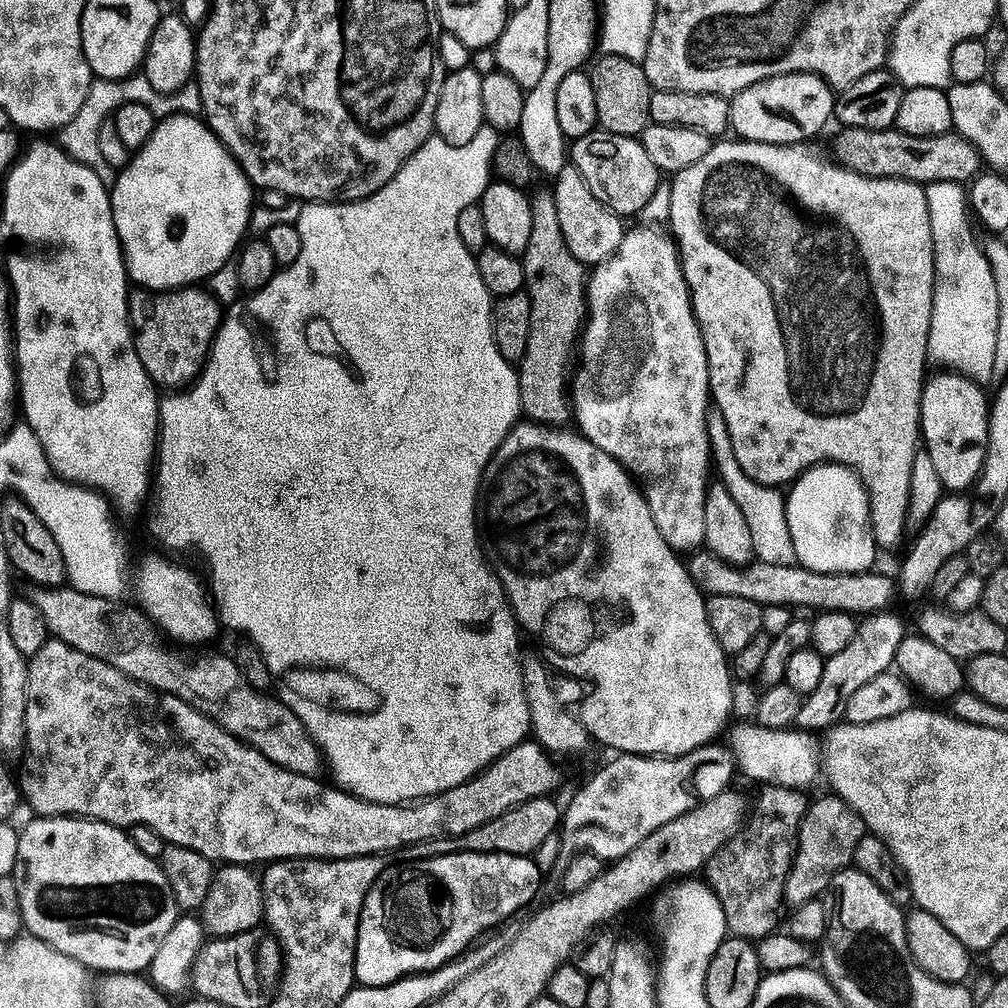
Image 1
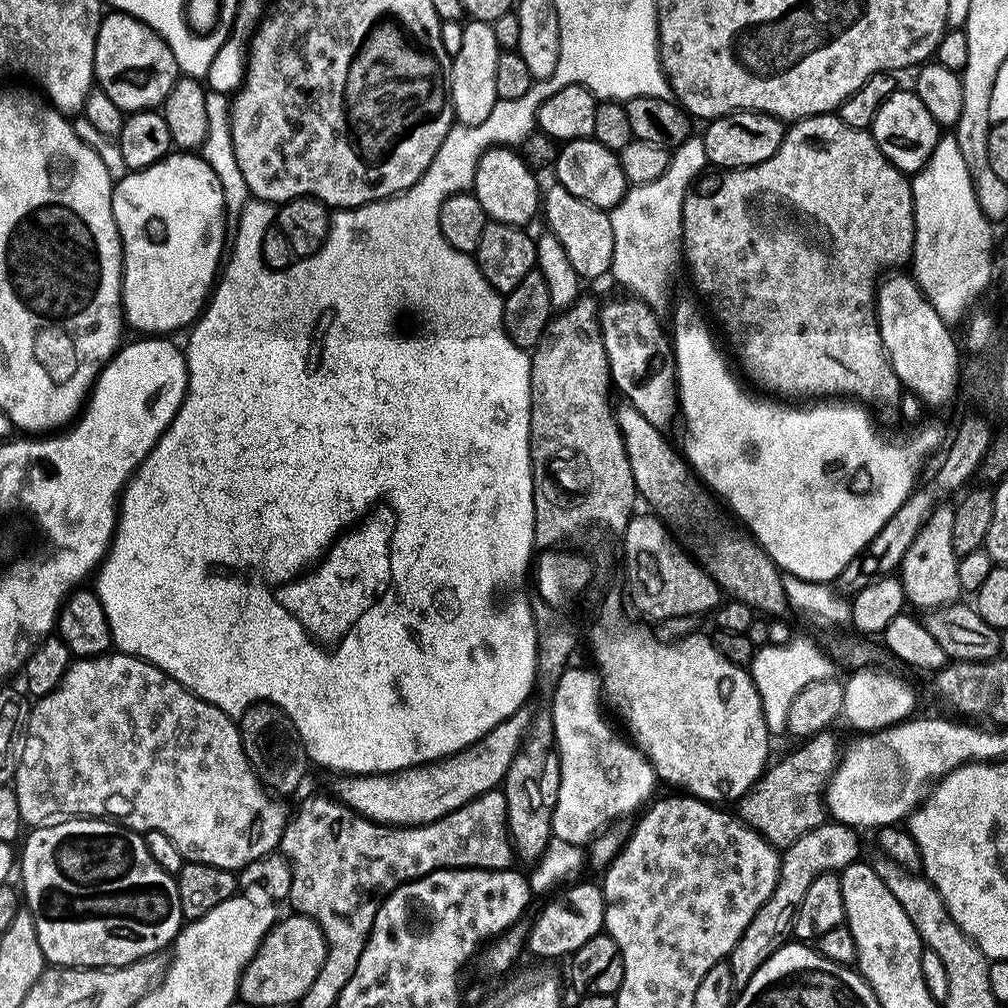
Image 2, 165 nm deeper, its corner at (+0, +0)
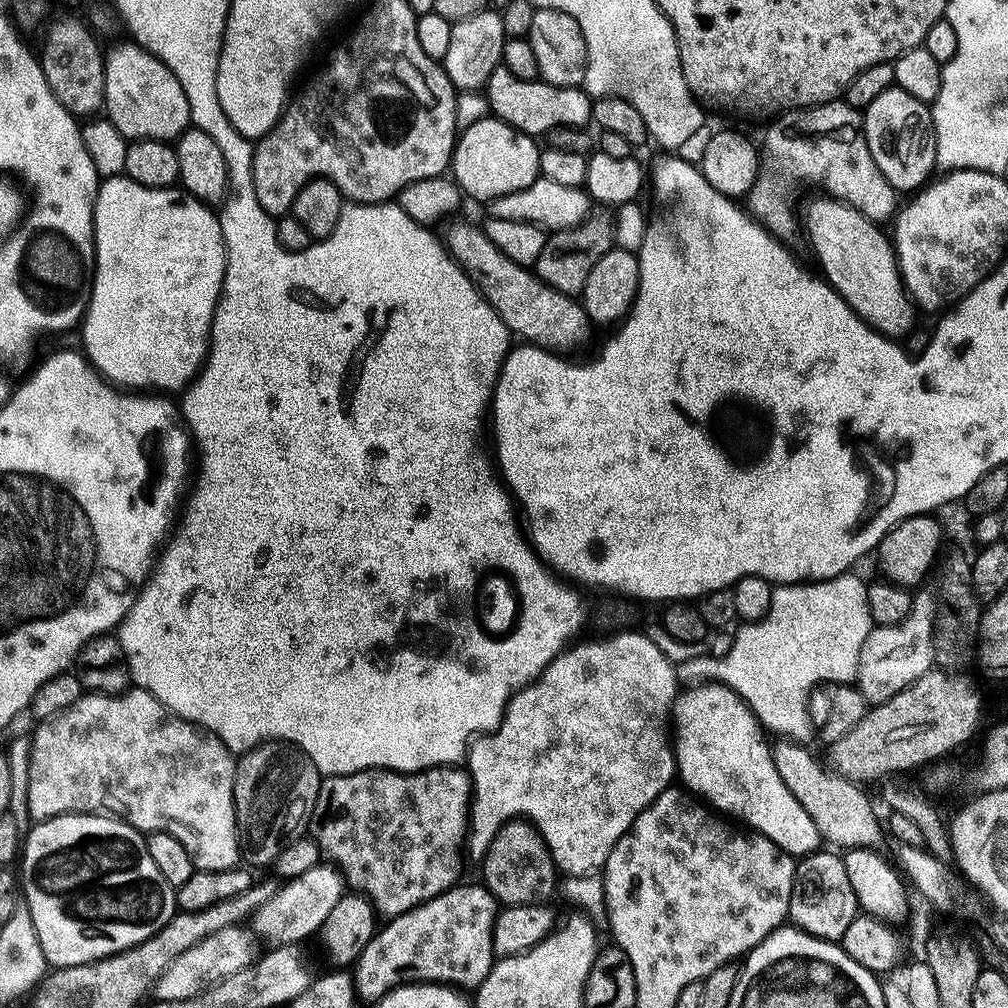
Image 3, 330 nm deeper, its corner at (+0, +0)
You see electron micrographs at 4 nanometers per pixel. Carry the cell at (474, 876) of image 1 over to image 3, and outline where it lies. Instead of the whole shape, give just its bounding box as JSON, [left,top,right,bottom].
[354,886,501,1002]

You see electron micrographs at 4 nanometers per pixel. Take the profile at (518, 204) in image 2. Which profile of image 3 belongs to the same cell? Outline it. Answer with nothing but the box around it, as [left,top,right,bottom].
[451,118,541,202]

